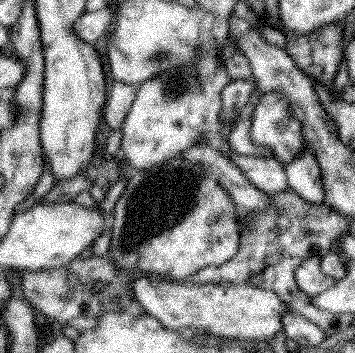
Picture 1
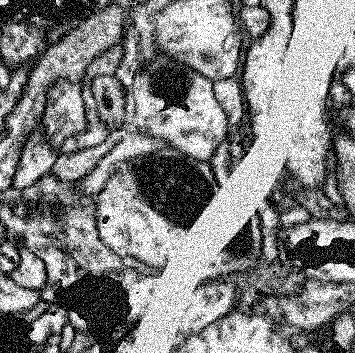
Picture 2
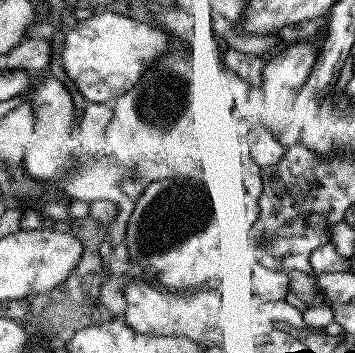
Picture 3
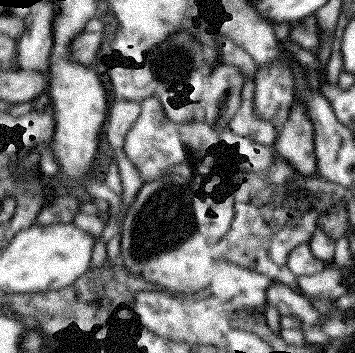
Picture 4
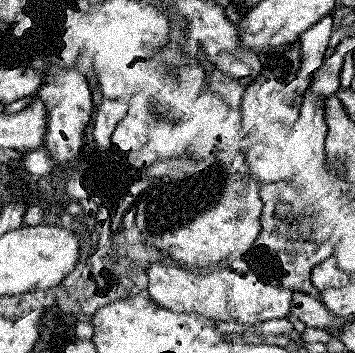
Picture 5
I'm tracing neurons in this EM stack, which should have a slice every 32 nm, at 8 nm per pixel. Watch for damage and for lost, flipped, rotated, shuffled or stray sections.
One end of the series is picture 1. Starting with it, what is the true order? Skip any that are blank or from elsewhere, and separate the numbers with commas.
1, 2, 4, 5, 3

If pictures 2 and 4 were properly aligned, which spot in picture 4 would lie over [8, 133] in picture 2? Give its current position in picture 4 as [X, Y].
[328, 121]

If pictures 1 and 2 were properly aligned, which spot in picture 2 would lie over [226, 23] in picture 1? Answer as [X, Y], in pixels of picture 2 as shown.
[122, 20]

